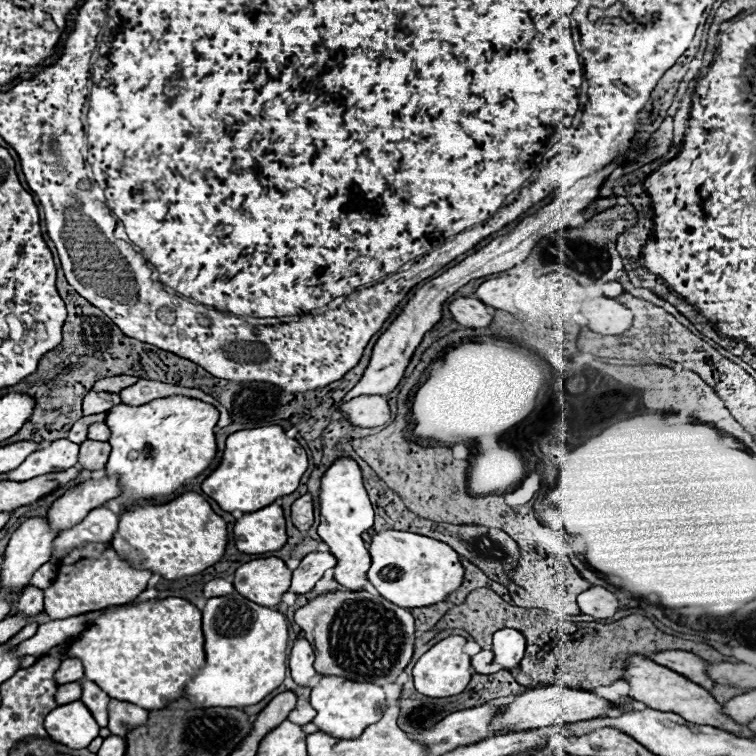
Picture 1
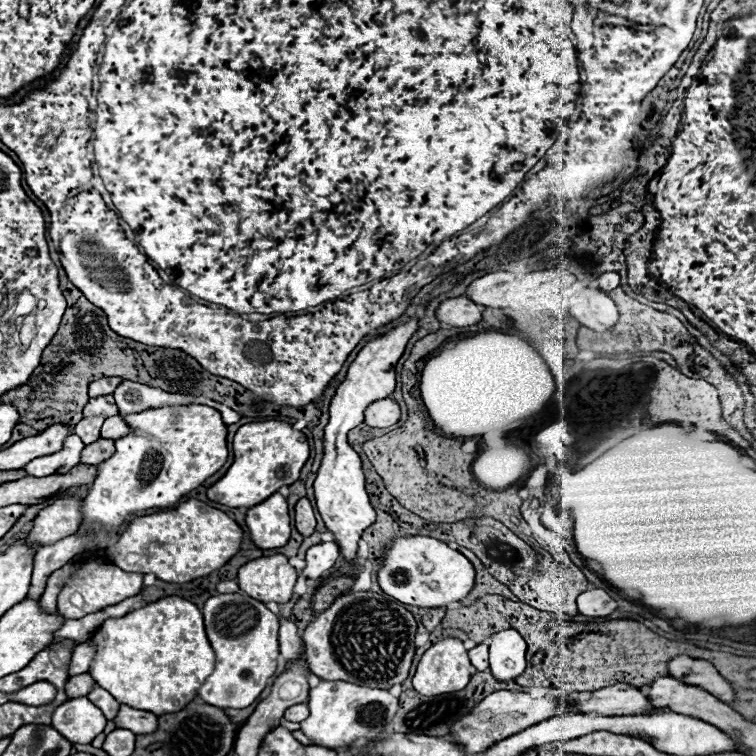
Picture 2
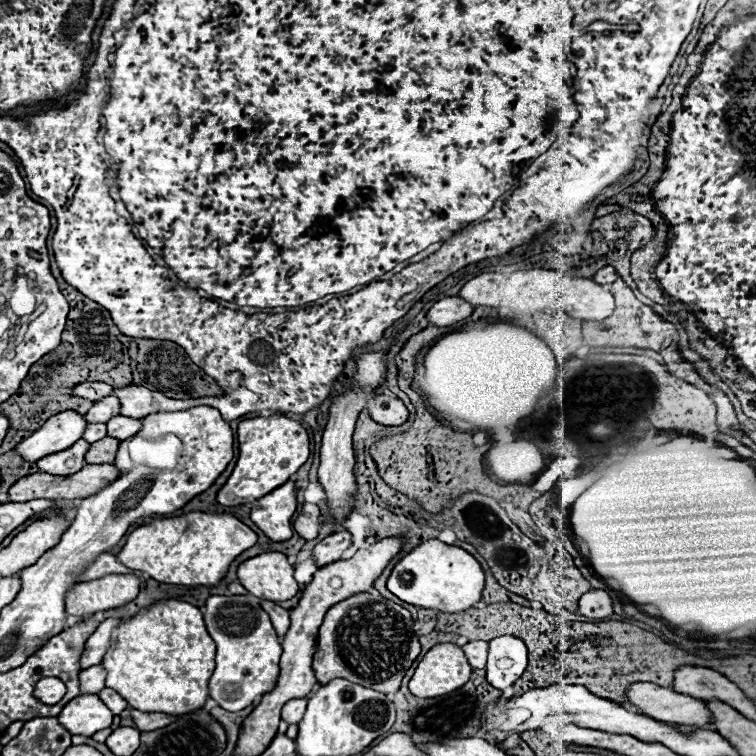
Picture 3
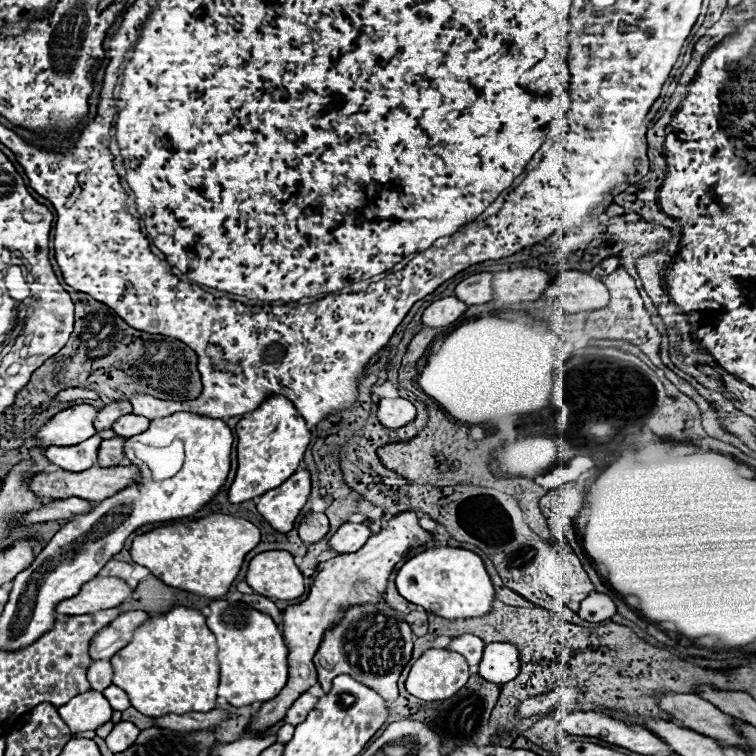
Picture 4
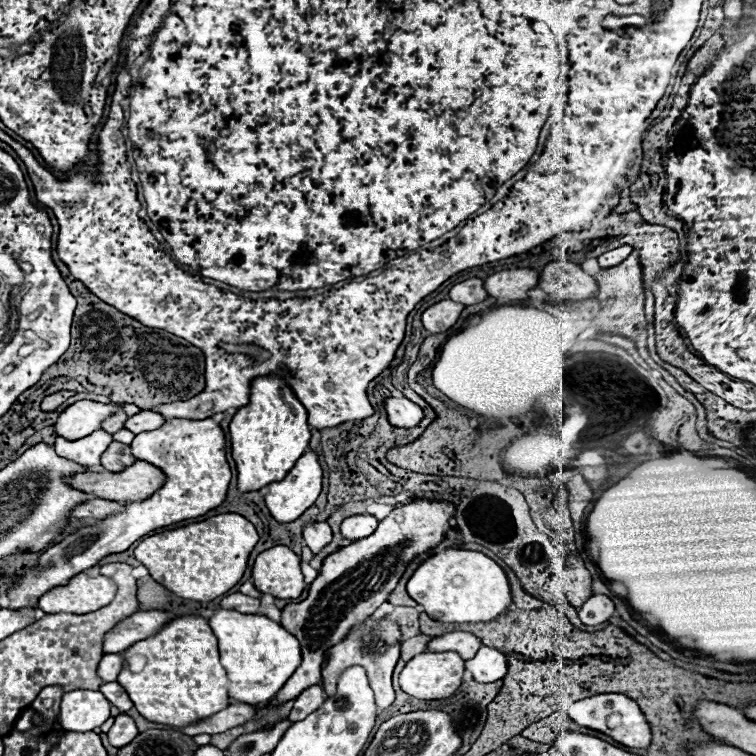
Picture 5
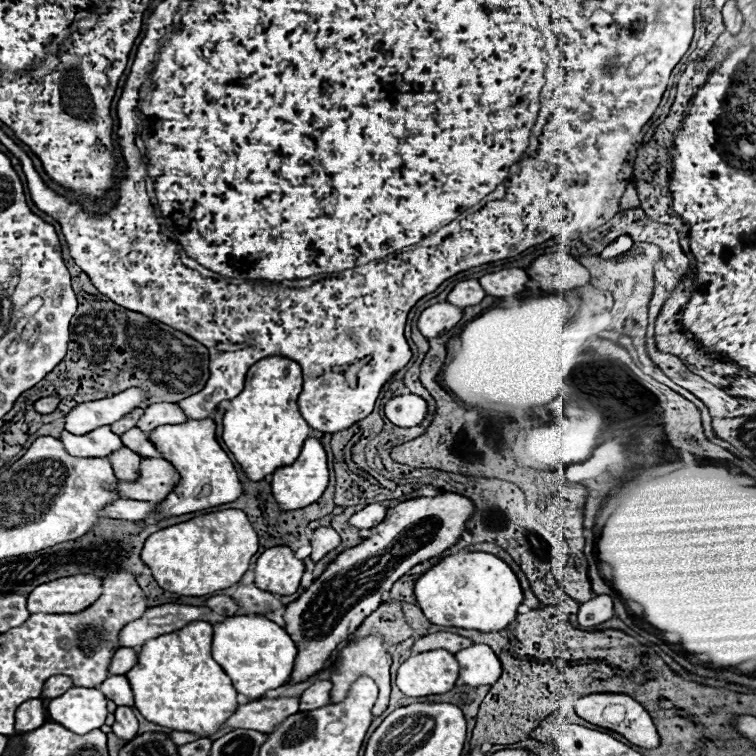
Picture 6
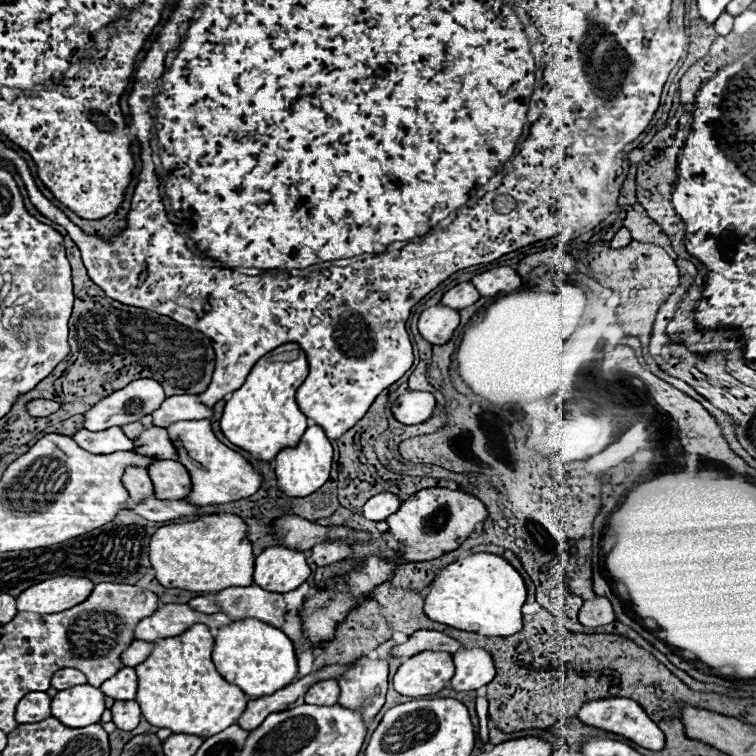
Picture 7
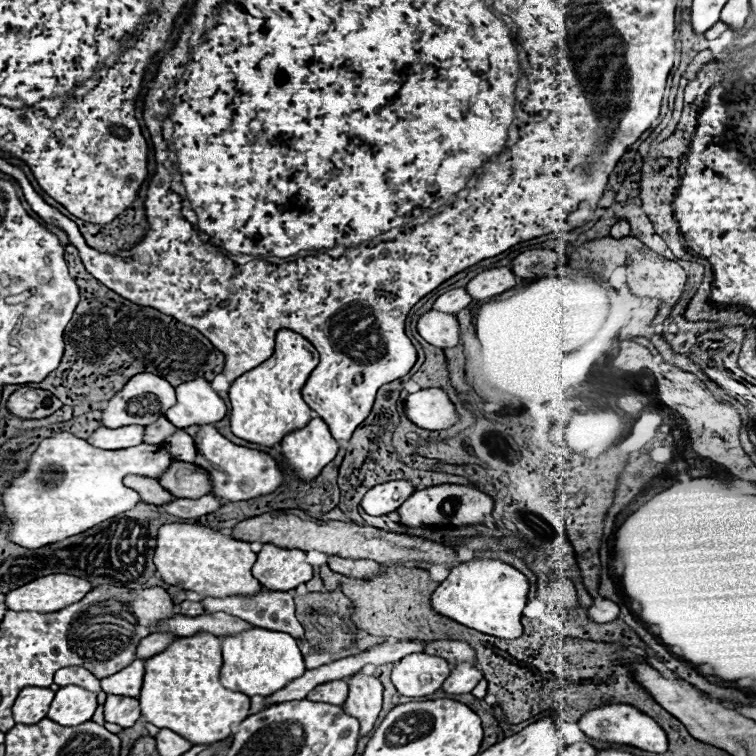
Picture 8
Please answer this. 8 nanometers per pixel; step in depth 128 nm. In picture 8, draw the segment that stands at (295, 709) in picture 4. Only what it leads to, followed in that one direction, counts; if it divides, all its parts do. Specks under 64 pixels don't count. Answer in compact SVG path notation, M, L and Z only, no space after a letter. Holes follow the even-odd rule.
M334 680L334 682L326 682L326 684L316 686L306 698L312 700L312 702L342 706L346 696L348 696L348 684L344 680Z

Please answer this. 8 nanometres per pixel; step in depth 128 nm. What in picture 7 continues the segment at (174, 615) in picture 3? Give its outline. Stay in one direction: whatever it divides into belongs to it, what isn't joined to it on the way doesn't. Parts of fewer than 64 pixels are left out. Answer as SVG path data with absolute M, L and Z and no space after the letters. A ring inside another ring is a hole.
M194 624L178 636L154 642L150 656L136 666L138 694L142 716L158 728L170 728L174 734L192 734L210 738L236 724L246 708L242 690L224 682L212 664L214 636L208 626Z

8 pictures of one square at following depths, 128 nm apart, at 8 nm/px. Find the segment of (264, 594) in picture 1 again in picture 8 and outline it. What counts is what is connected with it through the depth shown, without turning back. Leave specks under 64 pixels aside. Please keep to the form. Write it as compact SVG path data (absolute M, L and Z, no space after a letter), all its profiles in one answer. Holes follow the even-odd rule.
M264 544L252 574L264 588L288 592L312 578L312 566L306 562L306 552L302 550L284 550L274 544Z

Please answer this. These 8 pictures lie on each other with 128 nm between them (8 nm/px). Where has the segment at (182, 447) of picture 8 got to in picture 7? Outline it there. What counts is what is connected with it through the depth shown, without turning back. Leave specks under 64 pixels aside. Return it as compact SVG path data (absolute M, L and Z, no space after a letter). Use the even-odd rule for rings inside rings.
M150 428L144 430L138 438L134 438L134 452L148 458L172 458L176 460L176 448L168 438L166 428Z

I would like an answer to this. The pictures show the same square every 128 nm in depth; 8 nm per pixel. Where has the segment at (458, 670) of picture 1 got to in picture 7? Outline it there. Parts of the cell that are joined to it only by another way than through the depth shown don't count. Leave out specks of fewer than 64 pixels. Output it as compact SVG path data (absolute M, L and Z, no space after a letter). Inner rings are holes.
M428 650L404 660L404 664L398 668L394 676L394 688L402 696L428 696L446 688L452 676L452 654Z

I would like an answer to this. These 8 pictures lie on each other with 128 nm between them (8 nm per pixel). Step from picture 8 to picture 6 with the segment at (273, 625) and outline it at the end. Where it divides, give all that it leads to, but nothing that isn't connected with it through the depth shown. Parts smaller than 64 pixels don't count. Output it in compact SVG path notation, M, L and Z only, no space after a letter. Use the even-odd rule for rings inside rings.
M235 584L230 588L221 590L220 595L236 598L236 600L240 602L244 614L266 614L266 612L270 612L272 608L274 608L274 610L284 608L284 604L280 602L280 596L278 596L278 594L264 592L264 590L256 588L254 584Z

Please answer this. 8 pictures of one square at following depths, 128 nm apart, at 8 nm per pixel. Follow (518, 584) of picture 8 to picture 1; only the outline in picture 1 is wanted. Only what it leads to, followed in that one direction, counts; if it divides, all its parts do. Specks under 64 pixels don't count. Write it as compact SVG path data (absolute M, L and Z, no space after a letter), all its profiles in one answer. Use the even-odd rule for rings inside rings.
M382 530L370 540L370 582L392 604L402 608L432 606L454 592L464 578L458 554L444 542L402 530Z

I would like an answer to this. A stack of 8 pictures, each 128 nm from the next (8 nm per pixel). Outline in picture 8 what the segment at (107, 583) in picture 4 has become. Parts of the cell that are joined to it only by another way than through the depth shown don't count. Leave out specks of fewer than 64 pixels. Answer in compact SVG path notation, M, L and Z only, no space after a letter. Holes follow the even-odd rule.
M52 574L36 578L6 594L6 606L16 612L58 612L74 602L80 602L92 584L78 576Z

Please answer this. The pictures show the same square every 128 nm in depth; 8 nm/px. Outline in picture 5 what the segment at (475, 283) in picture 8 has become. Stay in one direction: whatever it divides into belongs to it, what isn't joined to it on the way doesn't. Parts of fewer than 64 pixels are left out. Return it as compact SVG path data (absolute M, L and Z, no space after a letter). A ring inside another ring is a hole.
M516 268L516 270L502 270L486 278L486 290L494 298L504 300L524 300L528 292L536 288L540 282L540 272L530 268Z

